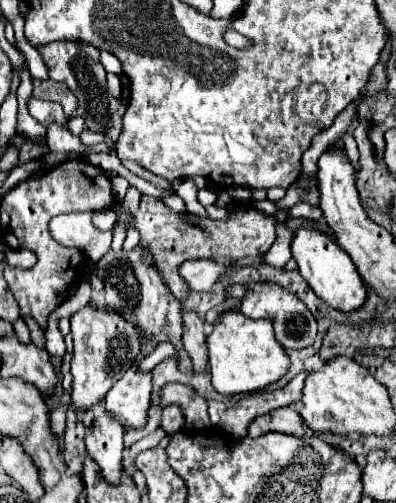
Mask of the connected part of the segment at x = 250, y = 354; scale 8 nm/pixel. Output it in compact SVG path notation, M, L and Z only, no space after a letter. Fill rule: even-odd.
M227 310L207 336L207 356L211 384L219 394L255 392L267 384L279 380L289 370L289 358L277 344L271 322L253 320L241 314L241 310Z

